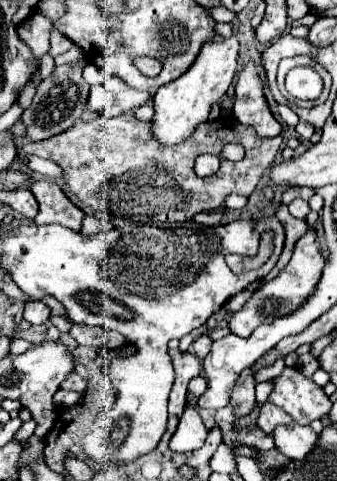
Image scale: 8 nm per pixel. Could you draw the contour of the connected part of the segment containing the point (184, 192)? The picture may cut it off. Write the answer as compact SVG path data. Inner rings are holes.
M123 113L111 119L79 119L75 127L51 139L35 143L23 141L19 149L21 153L31 153L59 163L65 171L65 185L93 211L107 211L111 217L137 225L171 227L189 221L199 211L221 207L225 197L231 193L249 197L265 171L271 169L281 145L281 137L267 141L259 139L251 127L235 121L233 115L221 115L217 121L199 125L185 143L175 147L157 143L151 137L149 127L149 121L137 121L133 113ZM227 143L243 145L245 157L241 161L221 159L221 167L215 175L199 177L193 169L195 159L205 153L221 155Z

